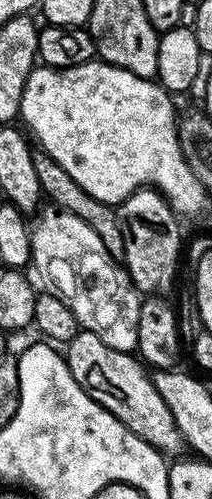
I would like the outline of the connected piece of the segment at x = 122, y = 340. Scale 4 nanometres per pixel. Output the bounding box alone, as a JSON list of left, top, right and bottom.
[30,209,142,352]

